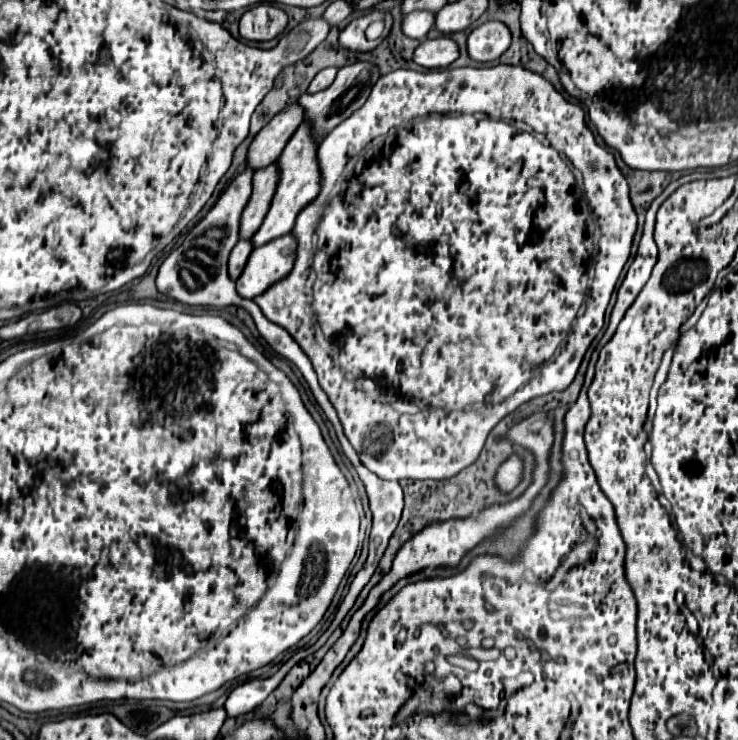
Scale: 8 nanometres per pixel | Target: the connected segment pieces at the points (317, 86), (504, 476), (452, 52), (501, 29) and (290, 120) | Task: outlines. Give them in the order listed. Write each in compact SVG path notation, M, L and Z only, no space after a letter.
M325 68L325 70L321 70L321 72L313 78L313 82L309 84L307 92L313 94L313 92L321 92L321 90L329 88L329 86L333 84L333 80L335 80L335 74L337 74L337 68Z
M513 454L513 456L509 456L509 460L505 464L501 464L501 468L495 476L495 484L501 490L509 492L519 482L519 478L521 478L521 458L517 454Z
M441 36L435 40L423 40L417 46L413 60L423 68L445 68L451 62L455 62L457 56L459 56L457 44L449 36Z
M485 22L467 36L467 52L477 62L499 58L511 44L511 32L503 22Z
M291 104L289 108L281 110L251 142L247 150L247 168L263 168L265 164L273 164L277 156L281 154L281 148L285 148L287 140L293 136L293 132L301 124L301 108L297 104Z

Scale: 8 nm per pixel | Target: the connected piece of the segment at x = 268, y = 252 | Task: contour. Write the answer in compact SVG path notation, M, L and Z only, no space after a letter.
M291 234L255 248L237 280L237 292L243 298L255 298L273 282L289 274L295 260L295 240Z

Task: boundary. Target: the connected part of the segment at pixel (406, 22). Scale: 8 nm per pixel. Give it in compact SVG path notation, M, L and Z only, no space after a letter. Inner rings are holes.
M411 12L403 18L401 30L405 32L405 36L409 36L413 40L423 40L427 36L427 32L433 28L433 24L435 24L435 14L431 14L431 12Z

